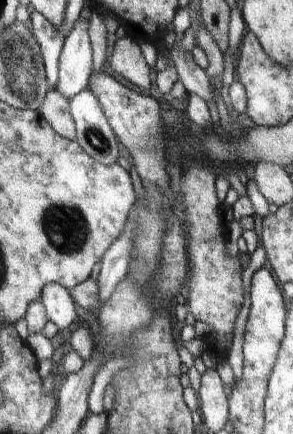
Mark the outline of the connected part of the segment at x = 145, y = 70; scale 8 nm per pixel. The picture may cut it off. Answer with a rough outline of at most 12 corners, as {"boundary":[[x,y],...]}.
{"boundary":[[120,33],[110,66],[139,88],[151,69],[129,35]]}

